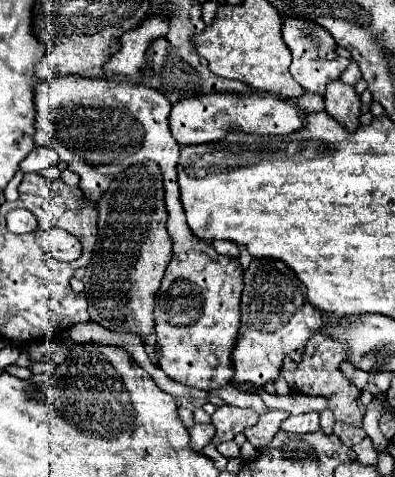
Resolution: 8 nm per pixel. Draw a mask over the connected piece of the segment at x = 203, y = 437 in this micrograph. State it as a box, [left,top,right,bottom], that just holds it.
[188,425,214,451]

